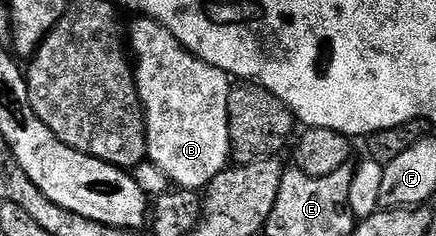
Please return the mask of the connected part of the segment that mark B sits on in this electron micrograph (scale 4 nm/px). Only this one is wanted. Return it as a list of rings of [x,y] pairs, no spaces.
[[[144,17],[134,18],[134,23],[127,27],[127,47],[131,52],[132,62],[135,64],[135,78],[137,81],[137,92],[141,98],[141,107],[145,111],[145,136],[147,137],[147,149],[149,150],[147,159],[154,167],[160,169],[164,173],[166,180],[170,184],[176,185],[178,188],[187,191],[200,192],[208,187],[209,182],[215,178],[218,173],[224,171],[231,163],[231,152],[229,150],[229,92],[231,90],[230,76],[226,75],[223,69],[219,69],[215,65],[207,65],[207,61],[203,61],[199,57],[195,57],[187,50],[175,36],[172,35],[161,23],[156,19],[146,19]]]

